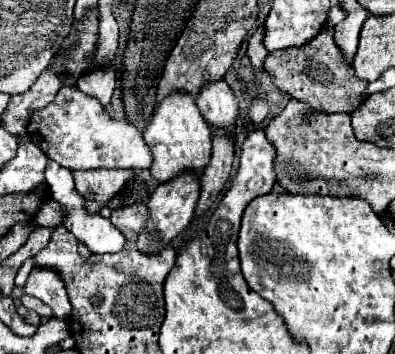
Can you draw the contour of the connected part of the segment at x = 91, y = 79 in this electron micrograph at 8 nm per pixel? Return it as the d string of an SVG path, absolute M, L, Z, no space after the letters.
M111 67L107 69L99 69L99 71L93 71L85 77L81 77L77 81L77 87L87 93L87 95L93 95L97 97L103 105L107 105L111 101L111 95L113 95L113 89L115 89L115 71Z

